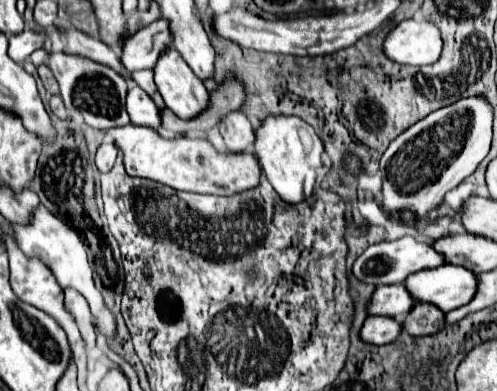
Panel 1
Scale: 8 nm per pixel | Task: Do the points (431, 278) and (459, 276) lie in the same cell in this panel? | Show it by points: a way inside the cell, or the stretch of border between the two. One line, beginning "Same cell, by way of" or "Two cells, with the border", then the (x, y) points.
Same cell, by way of (445, 280)

